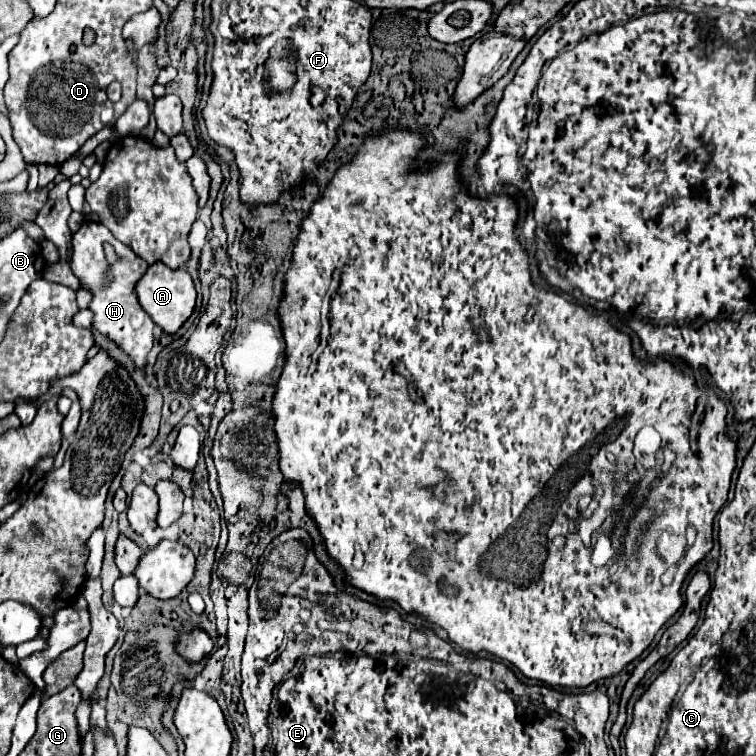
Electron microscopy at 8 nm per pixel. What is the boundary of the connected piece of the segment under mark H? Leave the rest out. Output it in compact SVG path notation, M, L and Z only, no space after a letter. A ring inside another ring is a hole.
M85 221L77 233L73 233L73 257L71 257L71 271L73 275L89 287L93 299L89 303L89 309L93 311L93 329L101 335L109 337L113 343L117 343L119 349L123 349L135 363L137 369L145 367L147 355L153 347L153 327L155 323L151 317L141 309L137 295L135 295L135 283L141 279L141 275L147 271L147 263L133 253L133 249L127 249L121 241L113 237L113 233L97 223L97 221ZM103 243L111 243L121 257L117 263L107 263L103 253Z

